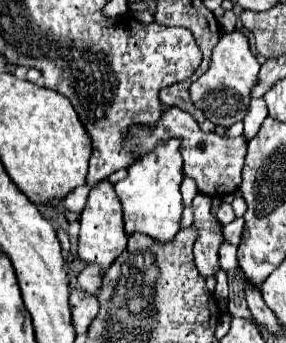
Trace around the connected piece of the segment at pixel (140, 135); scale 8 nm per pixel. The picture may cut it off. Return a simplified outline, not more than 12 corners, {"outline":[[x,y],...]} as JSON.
{"outline":[[177,106],[155,126],[131,126],[125,148],[143,158],[181,140],[183,174],[223,198],[241,184],[245,136],[205,134]]}

